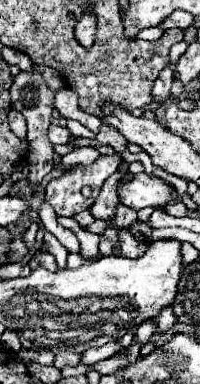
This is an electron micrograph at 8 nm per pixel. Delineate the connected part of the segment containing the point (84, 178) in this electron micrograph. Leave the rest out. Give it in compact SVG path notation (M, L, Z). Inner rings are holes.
M115 153L109 157L101 155L89 167L83 167L83 165L71 167L61 177L51 179L47 183L45 187L47 203L55 209L57 215L63 215L63 217L73 217L75 213L89 209L93 205L93 199L97 199L105 179L117 171L119 161L121 157ZM83 185L89 185L93 189L93 197L85 199L81 195Z

